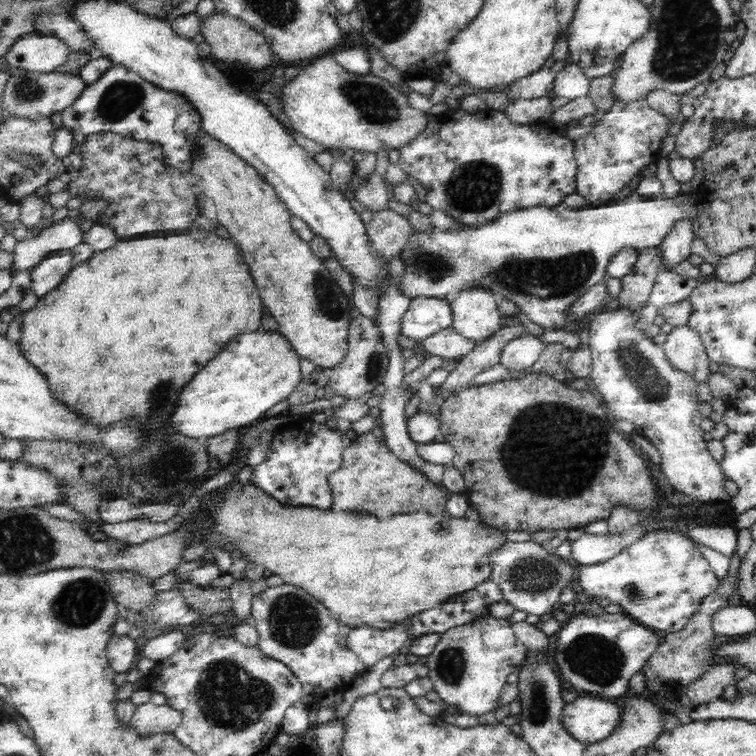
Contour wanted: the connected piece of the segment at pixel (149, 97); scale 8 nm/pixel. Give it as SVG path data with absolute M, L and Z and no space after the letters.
M110 65L106 74L87 86L74 104L61 112L62 124L73 134L75 147L94 133L114 132L136 140L161 144L164 163L190 175L194 144L192 136L203 132L200 115L188 99L148 83L142 76L124 65Z

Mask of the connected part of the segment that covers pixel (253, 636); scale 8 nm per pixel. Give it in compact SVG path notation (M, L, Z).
M283 583L279 587L268 587L266 591L258 596L252 596L252 610L250 622L240 622L234 628L233 637L240 644L256 647L262 651L266 657L272 657L286 664L297 676L303 685L303 693L298 702L289 706L282 720L280 730L287 734L300 734L309 726L308 712L317 707L321 698L328 690L346 691L358 674L366 672L367 666L347 647L347 638L351 628L341 624L338 619L332 619L332 613L314 596L309 595L304 589L292 587Z

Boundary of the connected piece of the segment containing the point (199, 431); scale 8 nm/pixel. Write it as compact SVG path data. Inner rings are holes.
M258 329L256 332L244 332L226 344L224 352L210 360L180 392L178 414L172 424L176 424L176 432L188 438L205 440L210 436L218 436L226 430L246 428L256 424L273 412L278 402L288 398L301 383L303 376L300 370L300 356L292 348L289 340L277 331Z

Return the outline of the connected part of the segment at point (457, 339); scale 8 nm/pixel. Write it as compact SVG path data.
M454 327L435 332L432 336L425 338L422 344L429 355L440 356L445 361L454 361L456 364L477 345L458 334Z

